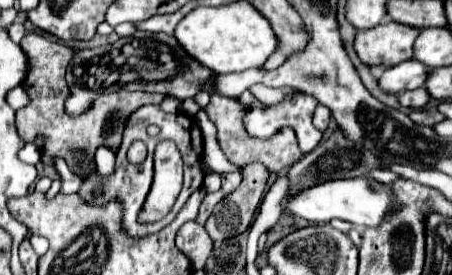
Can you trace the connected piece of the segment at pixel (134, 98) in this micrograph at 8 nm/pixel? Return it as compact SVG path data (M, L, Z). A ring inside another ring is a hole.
M26 34L20 42L20 46L26 52L28 66L30 66L28 74L22 82L22 88L30 96L30 104L16 110L16 126L18 126L18 134L24 142L38 146L38 150L42 154L40 160L44 164L52 164L54 158L64 158L74 168L74 156L72 156L74 148L82 148L90 156L94 156L94 152L100 144L108 144L112 150L118 150L120 142L122 142L124 118L130 116L130 112L134 112L136 108L144 106L144 104L160 104L164 98L162 94L122 90L118 94L104 94L104 96L96 98L94 104L84 114L70 116L70 114L66 114L66 108L64 108L64 102L70 94L68 84L64 80L64 66L68 66L70 58L72 58L72 50L68 46L52 42L40 34Z

